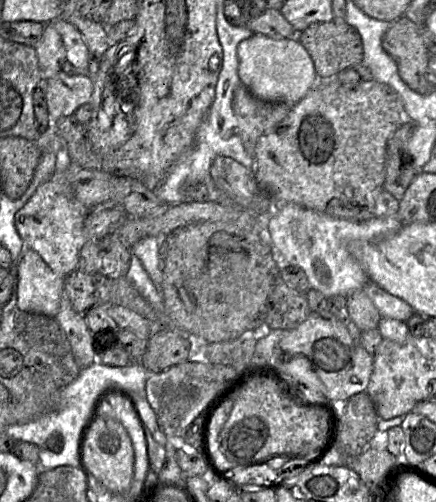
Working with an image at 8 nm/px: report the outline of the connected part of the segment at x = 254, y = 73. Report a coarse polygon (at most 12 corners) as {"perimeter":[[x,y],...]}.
{"perimeter":[[254,33],[237,48],[241,84],[294,105],[318,83],[294,38]]}

